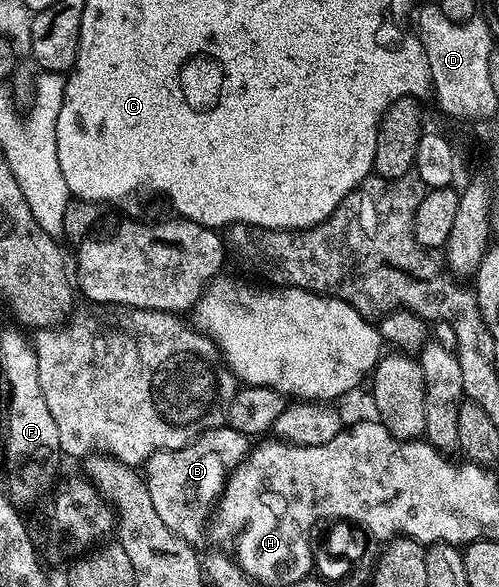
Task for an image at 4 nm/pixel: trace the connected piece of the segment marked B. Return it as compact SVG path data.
M230 427L207 429L199 434L195 440L190 441L180 449L159 449L145 462L145 480L149 487L149 499L153 499L153 508L157 510L157 516L163 520L165 527L177 535L188 539L195 539L199 528L206 526L209 514L213 506L218 502L223 486L227 484L227 478L232 469L247 456L249 452L249 438L241 431Z

